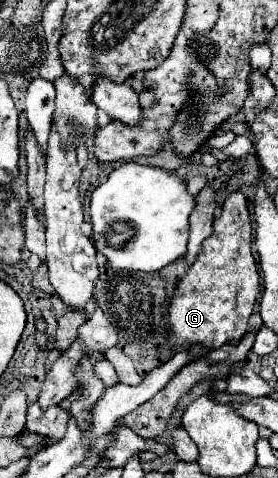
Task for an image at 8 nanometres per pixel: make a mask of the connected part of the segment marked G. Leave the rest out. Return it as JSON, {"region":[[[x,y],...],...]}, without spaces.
{"region":[[[241,190],[229,194],[221,214],[213,222],[213,234],[203,242],[203,250],[179,280],[169,306],[171,344],[201,344],[203,348],[219,348],[225,342],[239,342],[249,330],[249,316],[261,292],[259,270],[251,252],[253,224],[247,200]]]}

